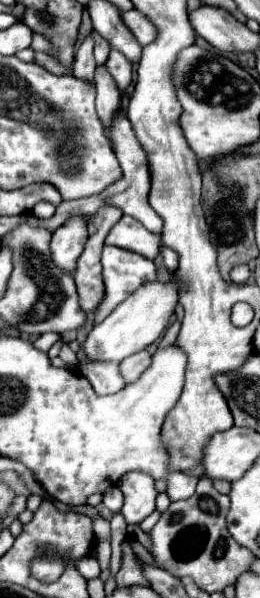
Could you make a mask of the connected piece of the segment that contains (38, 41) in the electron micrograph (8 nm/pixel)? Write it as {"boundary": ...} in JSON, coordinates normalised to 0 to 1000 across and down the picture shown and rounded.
{"boundary":[[[131,55],[123,75],[115,77],[135,85],[165,87],[181,92],[208,94],[215,90],[215,80],[196,74],[188,67],[165,62],[158,57]]]}

